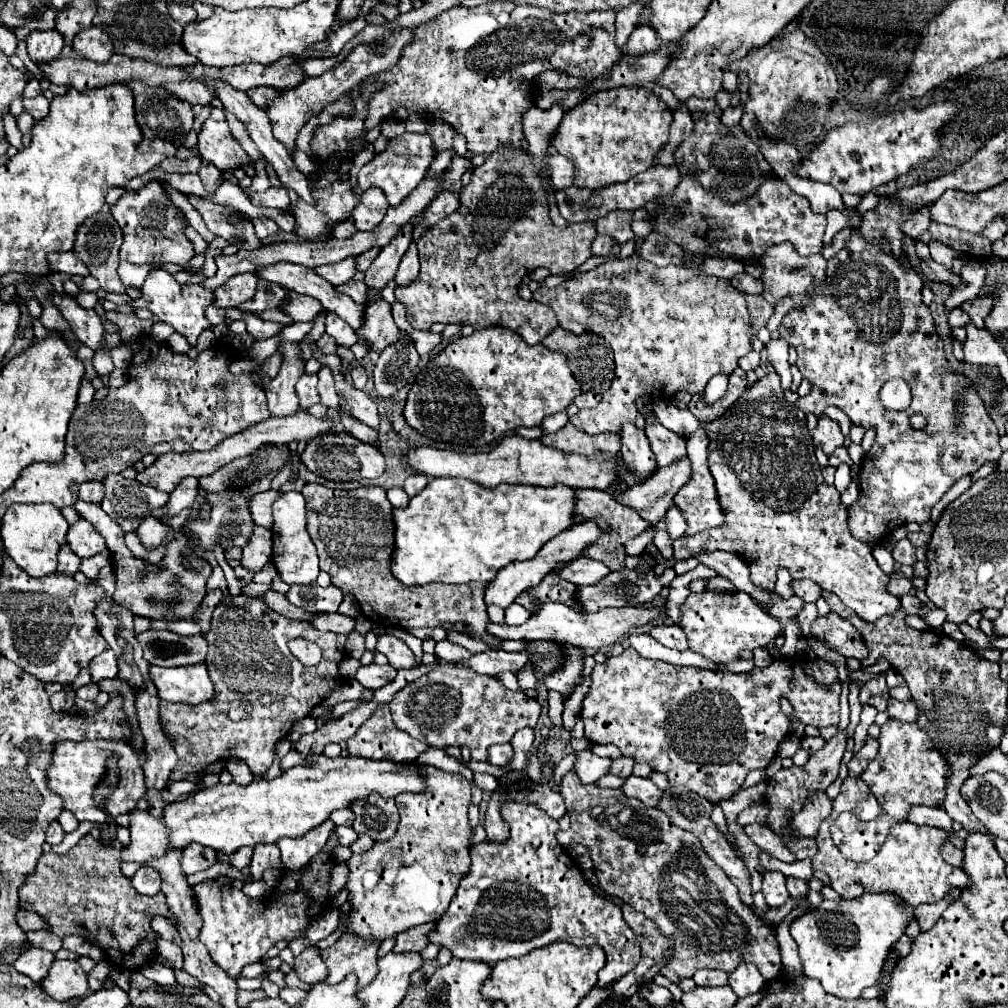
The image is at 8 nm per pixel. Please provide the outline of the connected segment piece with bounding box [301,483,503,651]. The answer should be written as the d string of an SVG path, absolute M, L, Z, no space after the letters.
M307 483L303 487L303 497L307 501L307 531L317 547L321 559L321 571L331 575L331 583L343 593L353 593L359 601L363 615L381 627L443 627L445 631L455 631L457 625L467 627L467 637L483 641L491 651L497 651L501 641L497 635L487 633L487 605L483 601L485 589L489 583L427 583L427 585L403 585L391 575L393 551L395 551L395 523L393 523L393 505L387 499L383 487L359 487L353 491L337 491L317 483Z

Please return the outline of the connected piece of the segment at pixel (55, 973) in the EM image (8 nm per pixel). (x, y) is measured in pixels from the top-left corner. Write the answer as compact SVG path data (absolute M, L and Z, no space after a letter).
M53 961L49 973L39 983L57 1001L81 999L87 995L87 975L77 961Z

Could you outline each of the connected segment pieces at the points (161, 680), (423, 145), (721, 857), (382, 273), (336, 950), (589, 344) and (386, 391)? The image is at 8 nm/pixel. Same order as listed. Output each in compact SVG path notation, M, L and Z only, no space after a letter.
M203 663L191 667L151 665L151 679L163 701L197 705L213 697L213 683Z
M403 133L395 139L389 139L387 149L379 155L375 155L367 165L359 171L359 187L361 191L367 191L369 187L379 187L389 199L389 205L399 205L403 197L407 197L427 175L431 161L435 159L435 145L429 133Z
M671 789L663 791L663 797L659 799L657 803L657 809L661 809L663 813L667 813L667 817L671 819L673 825L685 829L685 831L691 831L703 845L705 853L727 873L727 877L733 881L733 885L739 889L739 895L743 899L743 903L747 903L751 907L753 903L753 895L751 895L751 885L749 885L749 873L743 865L743 861L737 857L737 853L731 849L731 845L727 843L725 835L715 827L715 823L711 821L711 811L713 811L713 803L691 793L691 791L685 791L685 793L673 793Z
M407 223L407 227L403 227L403 231L399 231L399 235L387 247L381 249L377 259L365 271L364 282L367 285L367 289L383 291L383 287L391 279L395 279L395 273L397 273L397 267L401 263L401 257L403 257L403 253L409 247L411 231L413 231L413 227L411 227L411 223Z
M341 935L339 941L321 955L329 971L323 983L335 985L343 981L345 975L355 973L359 989L367 987L377 971L377 947L379 943L363 943L357 935Z
M561 327L553 329L551 335L547 335L547 339L543 339L543 345L553 349L553 351L561 351L567 355L567 363L571 365L571 373L575 375L575 379L579 381L579 385L583 387L583 391L593 391L593 393L603 393L615 375L615 363L613 363L613 351L609 347L609 343L595 333L587 333L587 335L571 335L567 331L563 331Z
M401 331L401 339L385 347L377 359L373 381L379 397L391 397L403 389L419 363L415 341L407 331Z

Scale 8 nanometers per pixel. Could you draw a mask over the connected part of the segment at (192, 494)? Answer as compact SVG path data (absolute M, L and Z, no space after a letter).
M187 477L183 479L171 493L169 493L169 499L163 507L159 507L157 511L153 511L153 515L157 519L163 519L163 517L175 517L179 515L183 509L189 509L195 499L197 499L197 489L199 489L199 481L197 477Z

